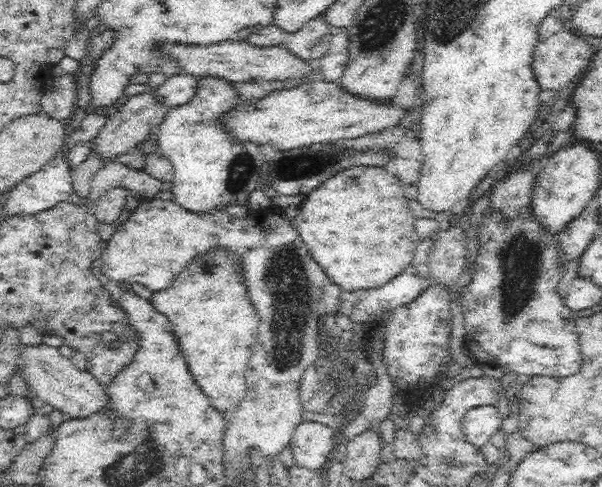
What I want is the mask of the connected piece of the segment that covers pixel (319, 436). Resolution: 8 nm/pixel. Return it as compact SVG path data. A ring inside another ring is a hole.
M302 420L291 435L289 445L293 450L295 461L305 465L306 467L326 467L329 456L334 456L339 445L337 434L327 425L310 421Z

